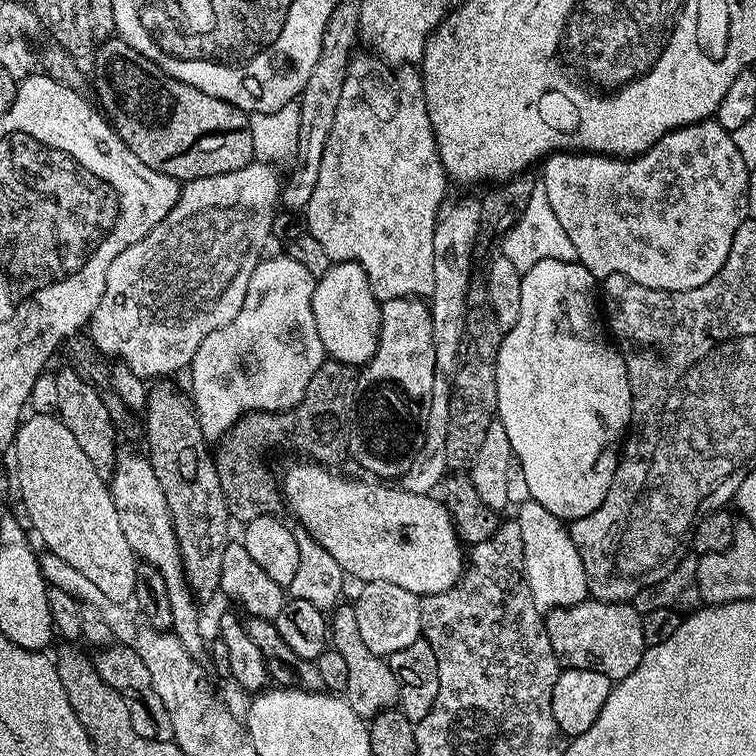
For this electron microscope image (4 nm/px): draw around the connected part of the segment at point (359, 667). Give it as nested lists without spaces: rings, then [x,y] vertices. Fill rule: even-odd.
[[[337,607],[330,616],[331,647],[336,648],[338,654],[342,654],[342,659],[346,661],[346,666],[350,669],[346,690],[342,696],[348,701],[350,710],[354,710],[354,714],[371,718],[380,712],[386,712],[397,707],[398,682],[388,668],[387,659],[374,654],[374,650],[370,650],[370,646],[366,646],[366,642],[362,642],[362,633],[358,631],[355,607],[344,607]]]

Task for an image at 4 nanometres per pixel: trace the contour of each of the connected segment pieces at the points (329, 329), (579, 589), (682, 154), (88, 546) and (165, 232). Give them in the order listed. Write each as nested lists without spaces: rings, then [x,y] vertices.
[[[353,260],[333,263],[326,274],[316,280],[312,309],[325,353],[331,359],[353,366],[363,366],[372,359],[380,337],[381,306],[381,301],[372,293],[372,284],[364,267]]]
[[[531,498],[519,505],[518,512],[524,551],[524,580],[537,608],[569,608],[589,599],[586,570],[565,521],[550,514],[550,510]]]
[[[715,119],[700,120],[667,132],[639,156],[621,158],[595,152],[553,152],[543,161],[546,198],[574,244],[576,260],[594,278],[622,274],[660,292],[682,292],[702,286],[722,270],[734,234],[748,214],[746,162],[727,132]]]
[[[30,416],[16,430],[14,453],[16,452],[16,476],[20,479],[20,500],[24,503],[24,512],[28,515],[33,530],[40,535],[47,551],[62,558],[62,562],[74,566],[78,574],[90,578],[90,582],[94,582],[94,586],[98,586],[98,590],[102,590],[110,602],[127,605],[135,594],[138,557],[130,542],[126,542],[126,534],[122,534],[118,510],[114,510],[112,493],[105,477],[94,470],[90,458],[86,458],[82,446],[78,446],[78,438],[70,434],[59,416]]]
[[[253,162],[242,170],[234,170],[230,174],[218,174],[210,178],[187,181],[181,187],[178,202],[170,210],[170,214],[166,214],[166,218],[162,218],[162,222],[158,222],[158,226],[154,226],[154,230],[150,230],[150,234],[146,234],[146,238],[134,242],[134,246],[122,250],[122,254],[118,254],[118,258],[114,258],[114,262],[110,262],[110,270],[106,270],[104,293],[90,321],[91,343],[97,353],[105,352],[108,356],[116,356],[112,358],[119,358],[126,366],[130,366],[130,370],[134,374],[139,376],[168,378],[173,375],[171,372],[180,372],[183,368],[185,371],[191,365],[198,346],[202,346],[202,342],[206,338],[210,338],[210,334],[214,334],[214,330],[222,330],[222,326],[234,322],[238,310],[242,310],[242,302],[246,298],[246,286],[250,286],[250,274],[254,274],[254,270],[265,255],[264,247],[270,244],[272,219],[278,211],[282,187],[281,177],[276,177],[276,172],[272,167],[273,165],[268,162]]]

